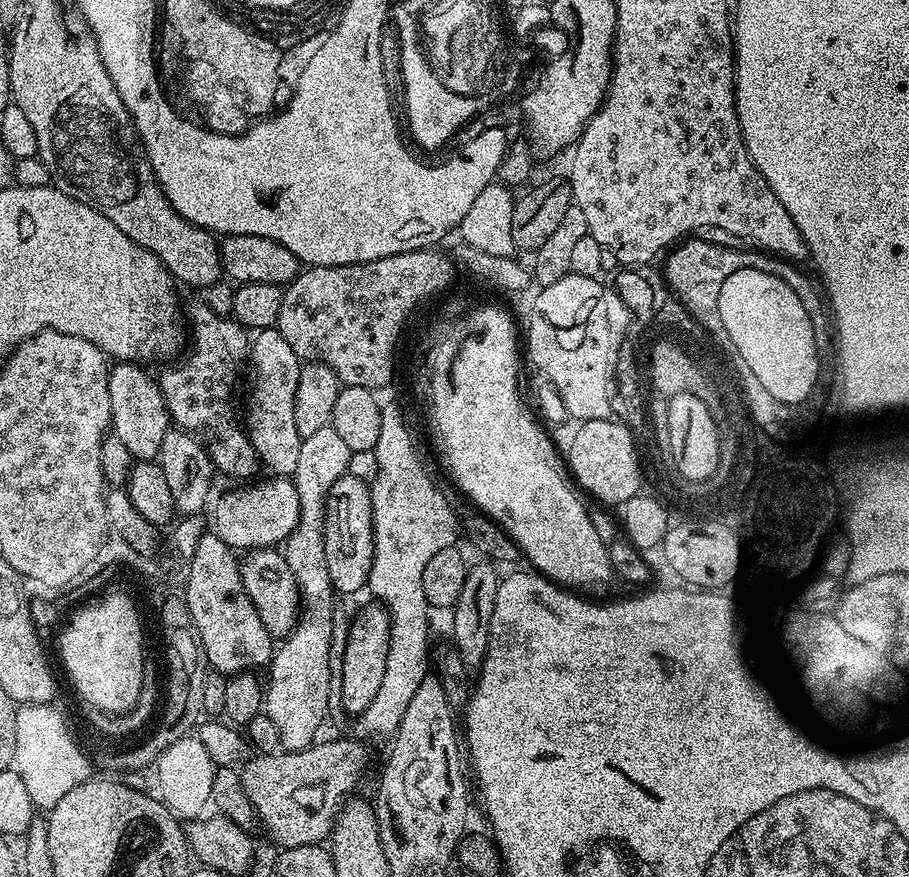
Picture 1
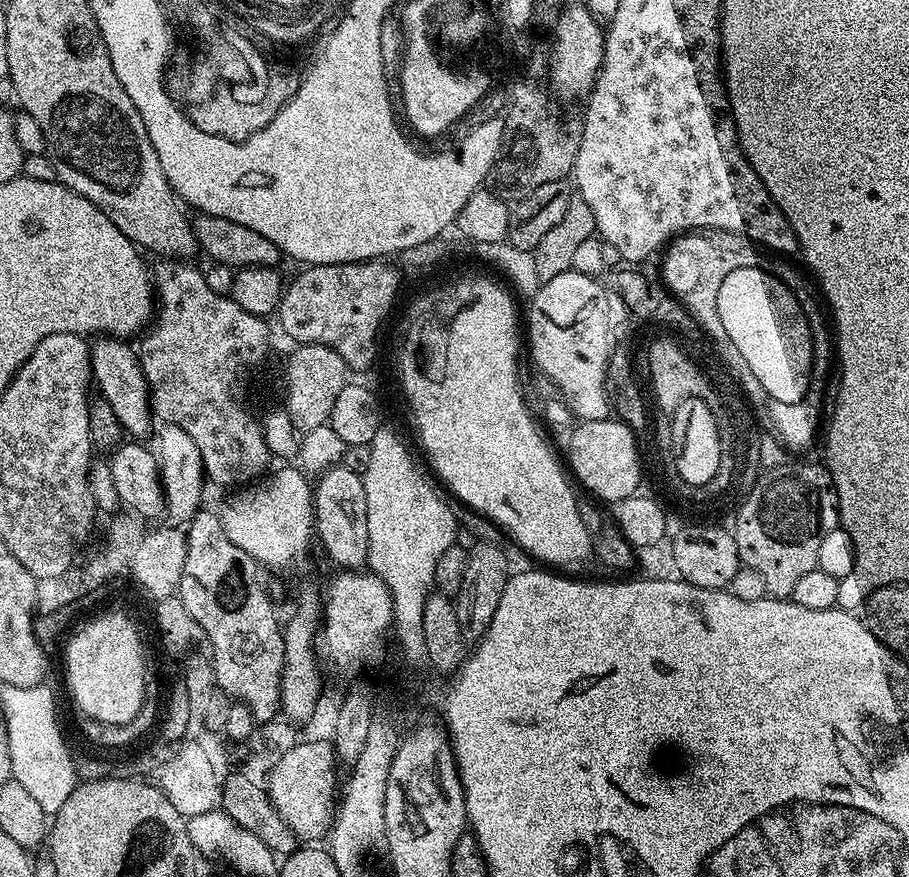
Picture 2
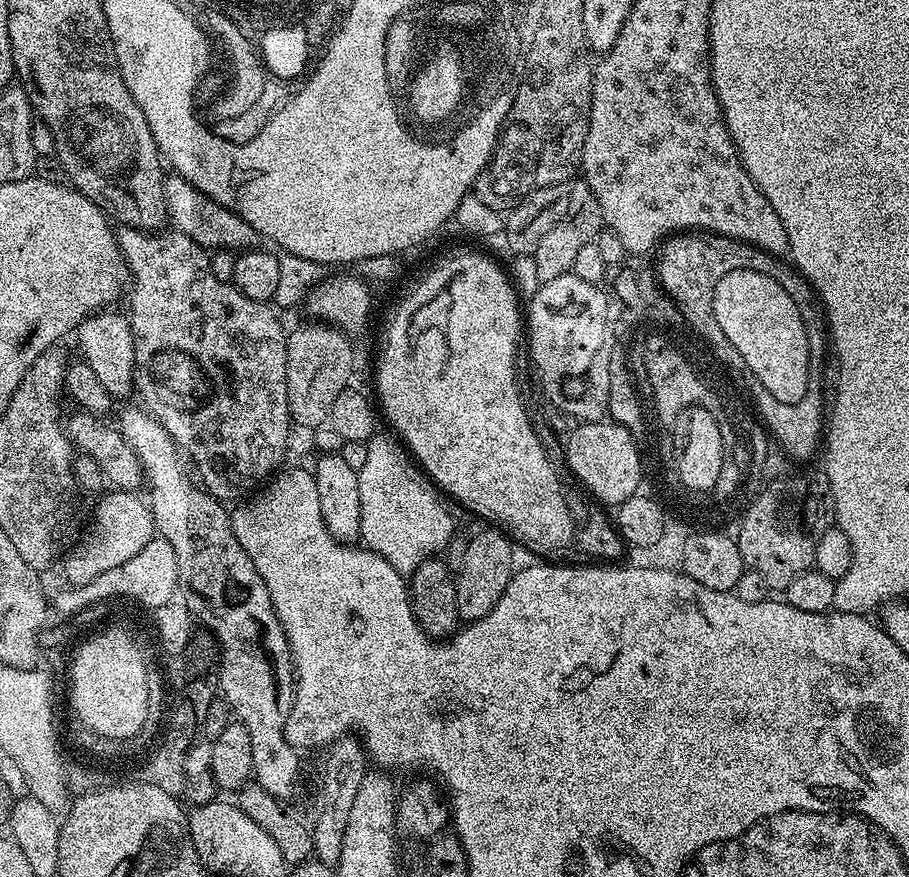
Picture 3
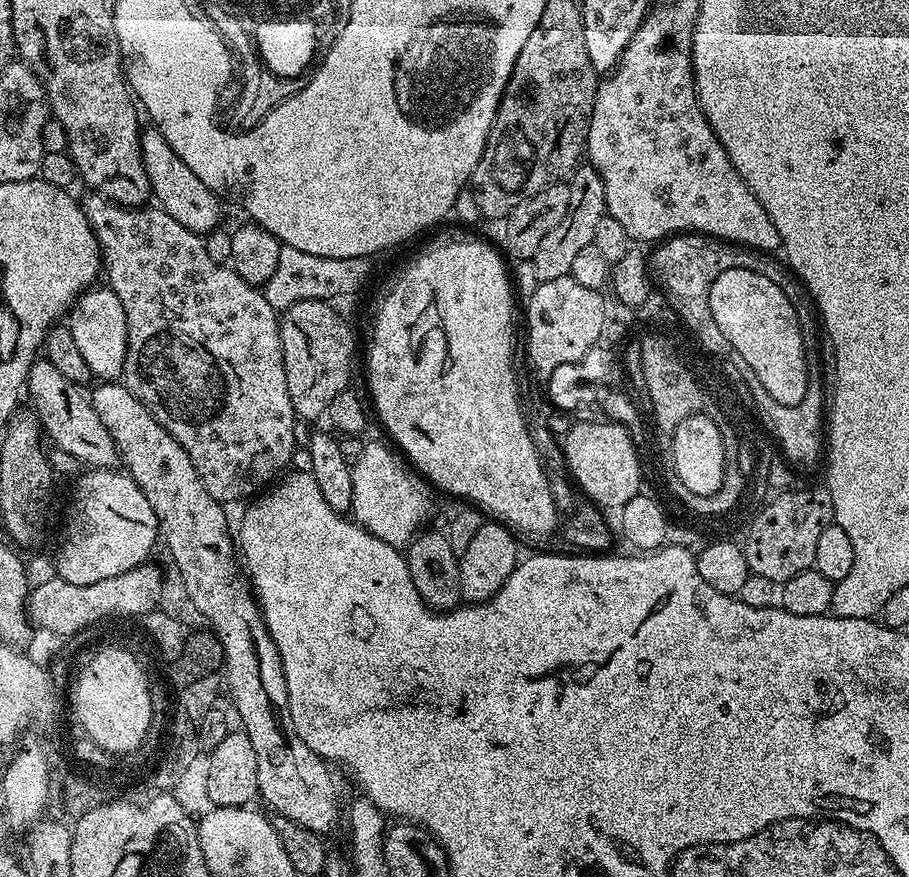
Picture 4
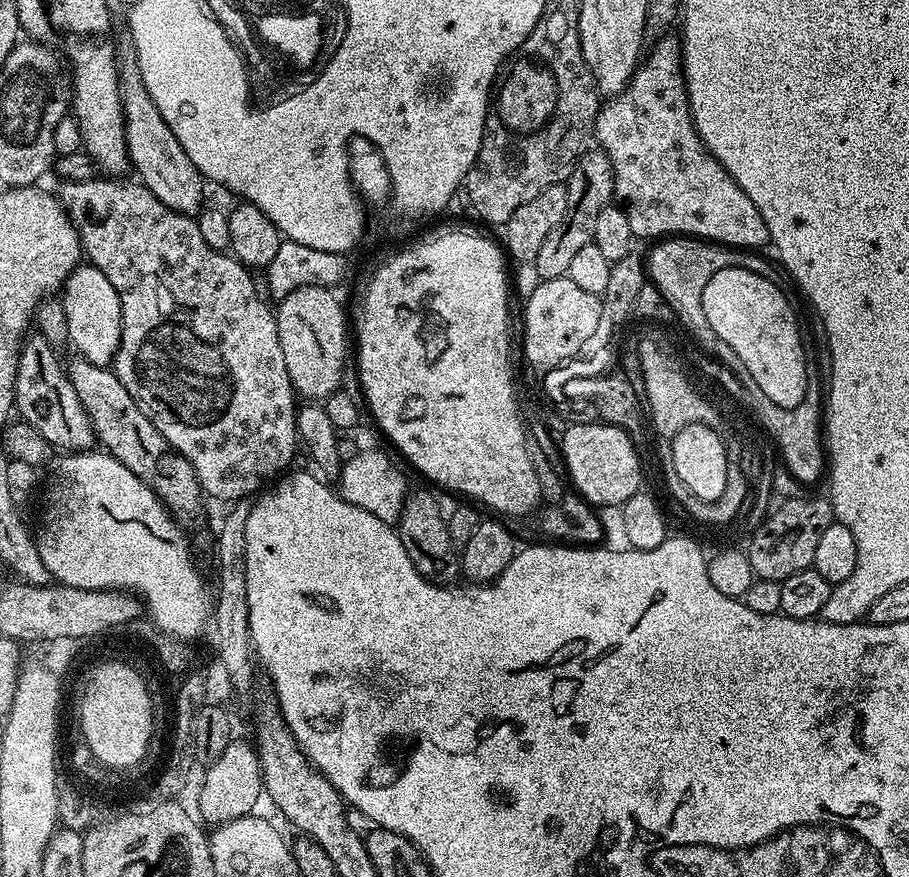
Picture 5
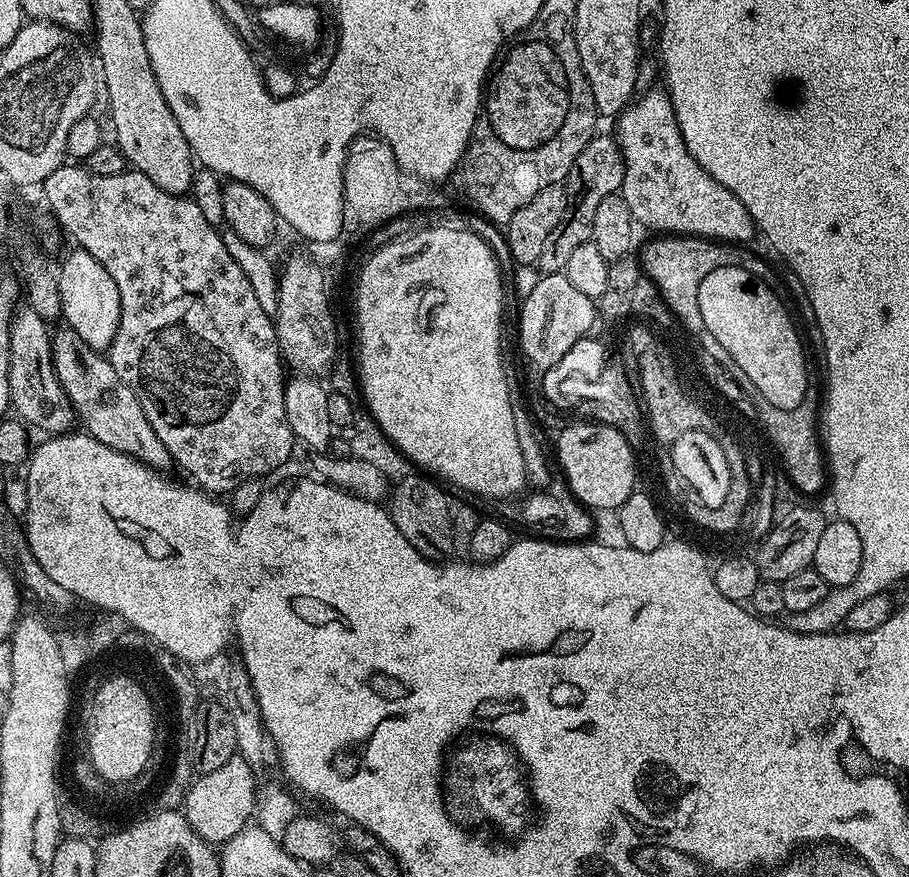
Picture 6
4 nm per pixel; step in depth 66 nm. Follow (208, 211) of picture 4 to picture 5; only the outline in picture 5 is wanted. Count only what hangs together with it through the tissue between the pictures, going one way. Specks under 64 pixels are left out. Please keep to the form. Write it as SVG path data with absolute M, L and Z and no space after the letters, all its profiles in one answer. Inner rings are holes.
M121 55L120 65L120 97L124 103L124 125L126 126L126 146L131 167L136 168L139 183L158 198L170 210L178 210L189 214L199 213L205 199L204 187L206 181L204 175L190 162L186 150L182 150L182 142L174 138L174 130L166 126L166 118L158 114L158 106L154 106L154 98L146 90L142 82L140 67L135 55Z

